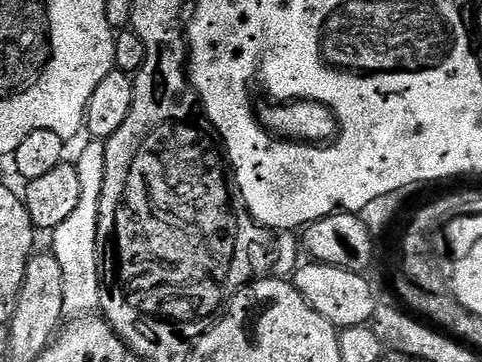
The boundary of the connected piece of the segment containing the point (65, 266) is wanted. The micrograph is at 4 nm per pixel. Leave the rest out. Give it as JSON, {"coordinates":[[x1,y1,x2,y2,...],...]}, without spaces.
{"coordinates":[[86,141,81,155,75,159,79,174,79,204,75,212,51,231,53,246,51,252,59,260,63,272,63,312,69,320,80,320,93,316,101,308,101,262,97,259,97,233,99,232,99,200,103,192,103,180,107,168,105,142]]}

